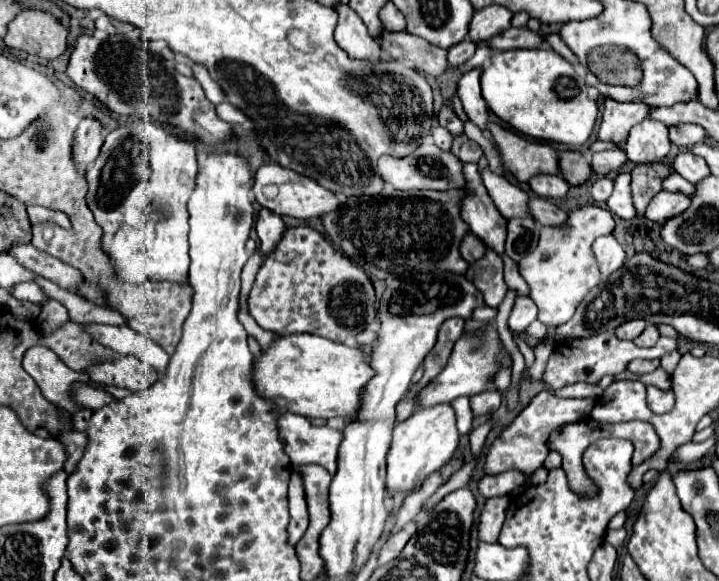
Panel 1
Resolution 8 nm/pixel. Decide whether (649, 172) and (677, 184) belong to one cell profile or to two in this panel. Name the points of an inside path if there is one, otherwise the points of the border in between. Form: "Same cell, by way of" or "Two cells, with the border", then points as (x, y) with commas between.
Two cells, with the border (664, 190), (664, 179), (670, 177), (670, 175), (672, 175), (672, 173), (675, 172)

